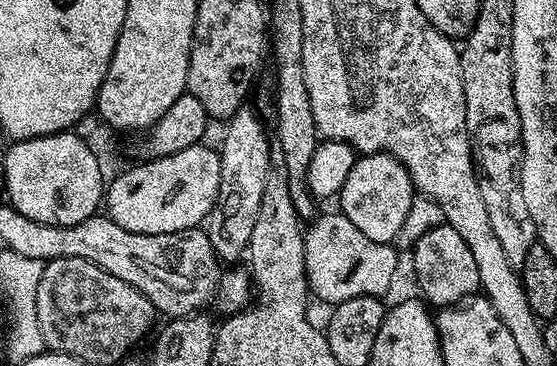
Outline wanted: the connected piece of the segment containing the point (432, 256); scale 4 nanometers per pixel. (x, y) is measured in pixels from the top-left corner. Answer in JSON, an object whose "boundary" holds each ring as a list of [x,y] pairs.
{"boundary":[[[448,223],[434,226],[434,230],[426,230],[426,234],[422,234],[422,238],[418,238],[418,242],[412,245],[410,255],[412,272],[420,287],[419,295],[429,305],[437,309],[451,308],[480,292],[478,265],[474,263],[474,254],[470,254],[470,246],[466,246],[458,230],[451,228]]]}

